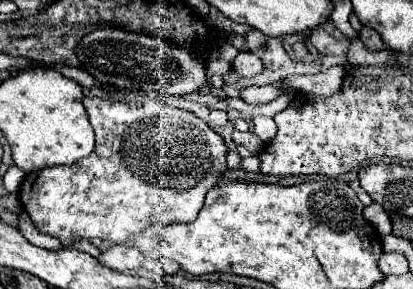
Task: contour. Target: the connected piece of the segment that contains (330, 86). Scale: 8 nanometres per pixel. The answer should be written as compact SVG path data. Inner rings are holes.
M333 66L317 74L290 75L284 82L292 86L292 90L306 90L307 94L331 96L342 84L346 70L343 66Z

